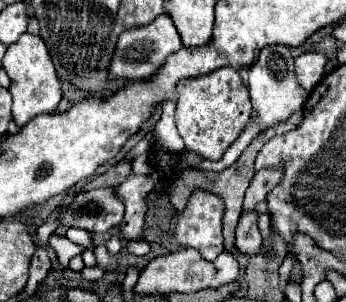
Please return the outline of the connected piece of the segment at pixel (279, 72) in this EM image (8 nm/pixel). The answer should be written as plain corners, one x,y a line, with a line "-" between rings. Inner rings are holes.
268,46
258,54
258,60
250,66
250,78
248,78
248,90
252,96
252,112
258,116
258,126
256,128
246,128
233,144
226,150
226,154
222,156
222,160
212,162
212,160
204,160
198,168
200,170
212,170
212,172
220,172
222,168
228,168
233,164
252,142
252,138
266,130
272,124
278,124
282,120
286,120
292,112
302,110
308,98
308,92
304,92
294,78
294,58
290,54
288,46

